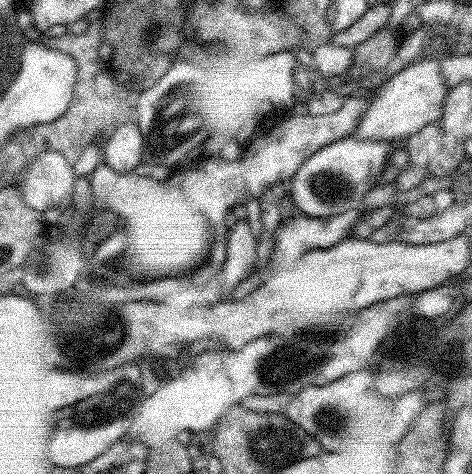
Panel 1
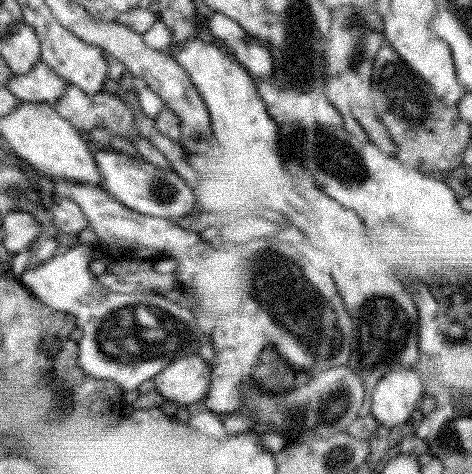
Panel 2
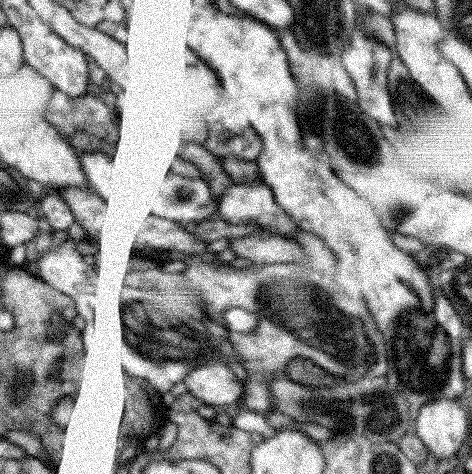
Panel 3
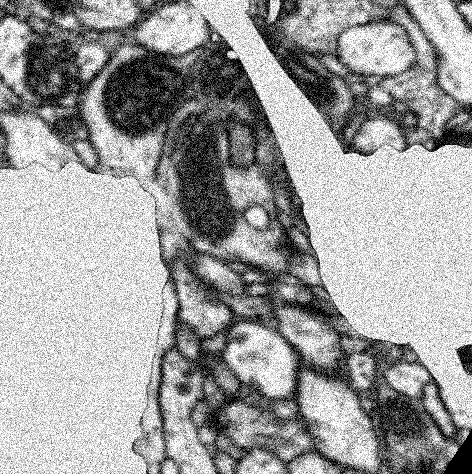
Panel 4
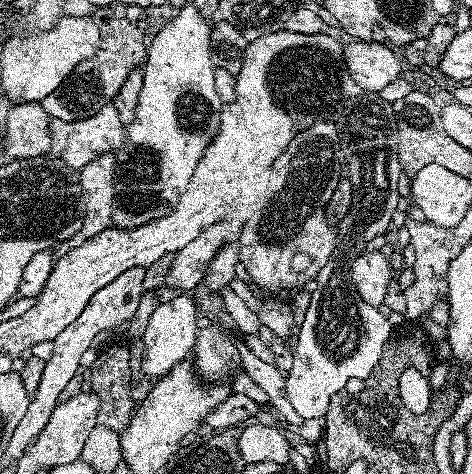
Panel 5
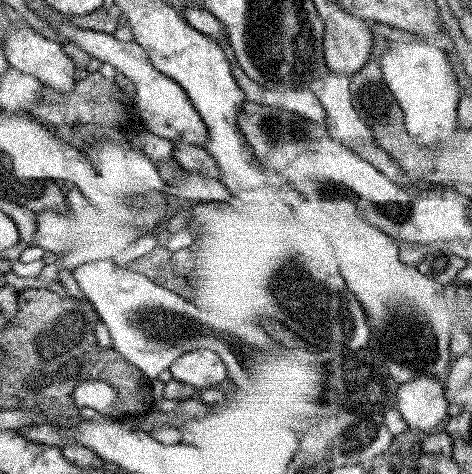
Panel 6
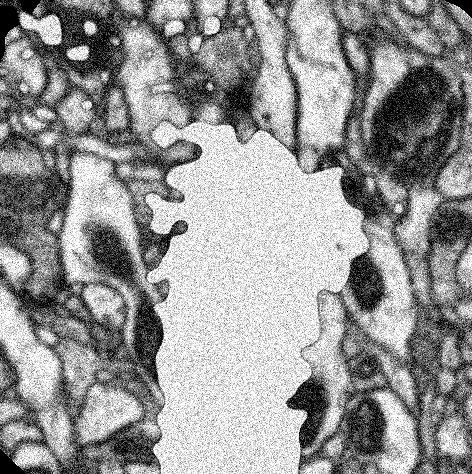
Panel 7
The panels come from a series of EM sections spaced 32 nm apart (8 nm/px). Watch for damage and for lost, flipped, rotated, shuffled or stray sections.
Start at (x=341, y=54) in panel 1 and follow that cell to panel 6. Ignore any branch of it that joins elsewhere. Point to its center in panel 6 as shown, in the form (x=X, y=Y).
(x=53, y=231)

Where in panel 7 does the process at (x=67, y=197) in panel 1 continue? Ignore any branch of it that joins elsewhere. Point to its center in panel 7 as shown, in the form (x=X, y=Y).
(x=108, y=409)

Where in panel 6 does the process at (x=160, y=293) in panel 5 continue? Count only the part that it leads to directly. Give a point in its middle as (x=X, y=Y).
(x=170, y=171)

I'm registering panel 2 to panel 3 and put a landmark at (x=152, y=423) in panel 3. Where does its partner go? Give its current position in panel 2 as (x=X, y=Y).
(x=109, y=423)

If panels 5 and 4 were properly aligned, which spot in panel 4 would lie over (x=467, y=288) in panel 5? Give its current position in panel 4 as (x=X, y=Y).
(x=463, y=84)

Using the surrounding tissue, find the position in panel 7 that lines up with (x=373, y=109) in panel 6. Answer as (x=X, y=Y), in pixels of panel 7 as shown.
(x=445, y=232)

